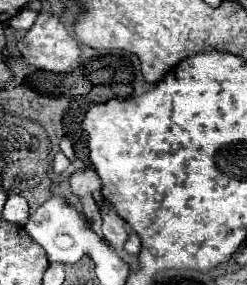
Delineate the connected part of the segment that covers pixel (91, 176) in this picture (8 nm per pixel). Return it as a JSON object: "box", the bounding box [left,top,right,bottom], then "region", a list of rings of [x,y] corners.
{"box":[68,168,100,198],"region":[[[84,168],[84,170],[72,170],[68,176],[72,194],[76,194],[78,198],[92,194],[94,190],[100,190],[100,178],[96,174],[96,170],[92,168]]]}

